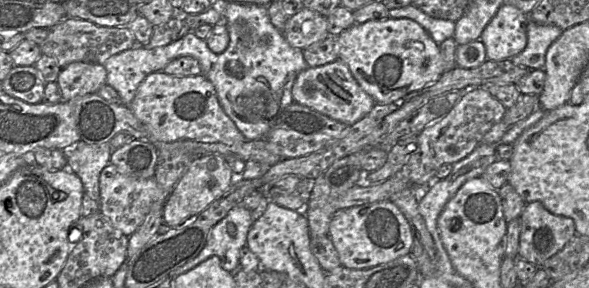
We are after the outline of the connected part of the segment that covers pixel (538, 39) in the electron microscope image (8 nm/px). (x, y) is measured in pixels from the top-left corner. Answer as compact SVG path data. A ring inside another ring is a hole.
M529 19L527 44L523 51L511 58L517 66L530 70L544 69L546 52L563 30L554 25L540 25Z

